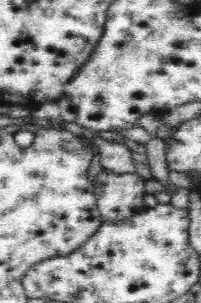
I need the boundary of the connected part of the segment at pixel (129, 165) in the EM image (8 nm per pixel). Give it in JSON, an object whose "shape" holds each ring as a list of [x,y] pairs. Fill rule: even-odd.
{"shape":[[[95,138],[93,140],[93,148],[100,156],[102,169],[118,175],[137,172],[131,156],[132,152],[124,144],[109,142],[102,138]]]}

